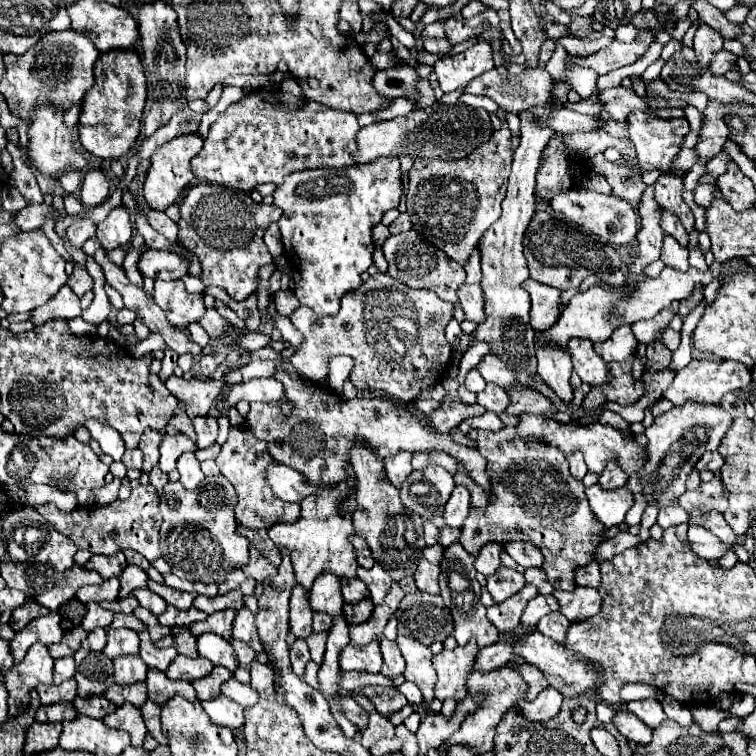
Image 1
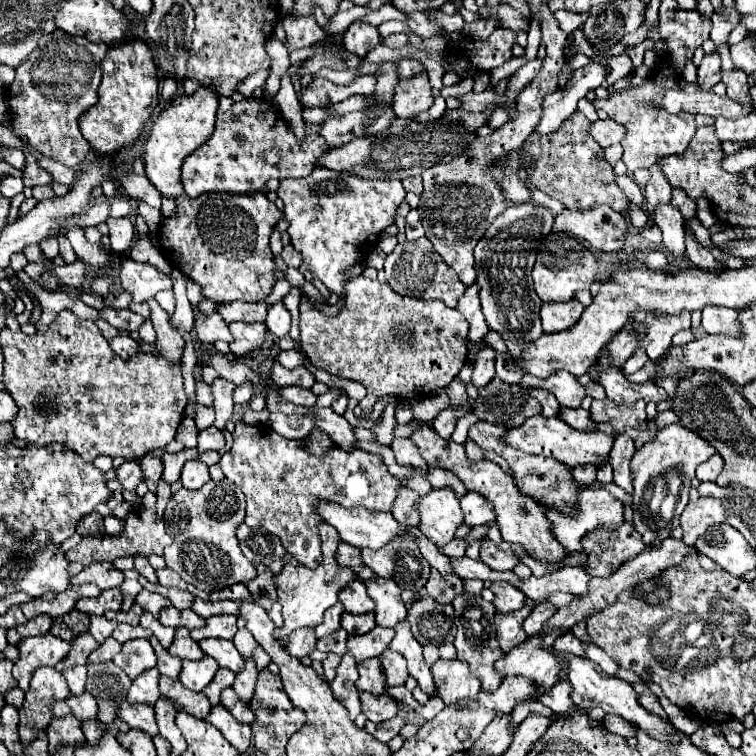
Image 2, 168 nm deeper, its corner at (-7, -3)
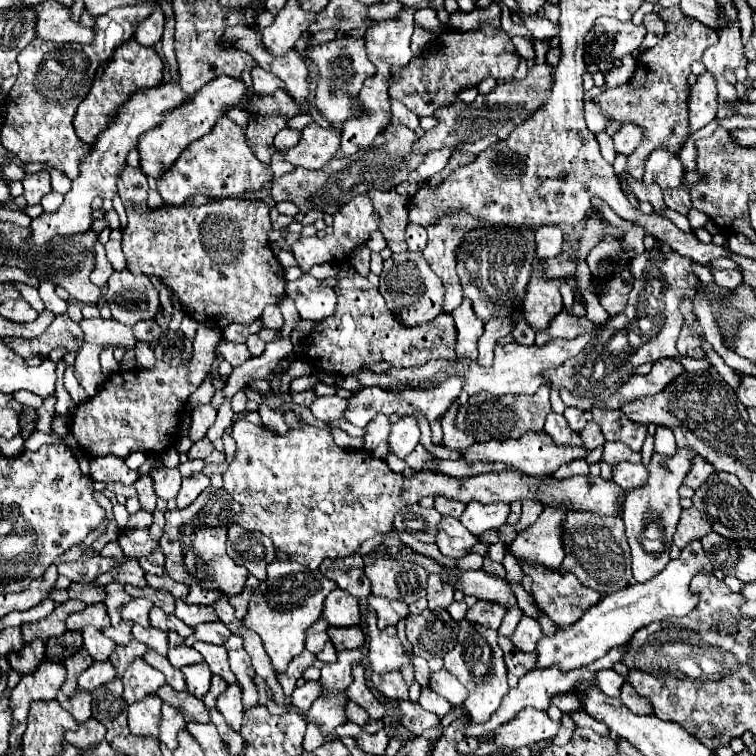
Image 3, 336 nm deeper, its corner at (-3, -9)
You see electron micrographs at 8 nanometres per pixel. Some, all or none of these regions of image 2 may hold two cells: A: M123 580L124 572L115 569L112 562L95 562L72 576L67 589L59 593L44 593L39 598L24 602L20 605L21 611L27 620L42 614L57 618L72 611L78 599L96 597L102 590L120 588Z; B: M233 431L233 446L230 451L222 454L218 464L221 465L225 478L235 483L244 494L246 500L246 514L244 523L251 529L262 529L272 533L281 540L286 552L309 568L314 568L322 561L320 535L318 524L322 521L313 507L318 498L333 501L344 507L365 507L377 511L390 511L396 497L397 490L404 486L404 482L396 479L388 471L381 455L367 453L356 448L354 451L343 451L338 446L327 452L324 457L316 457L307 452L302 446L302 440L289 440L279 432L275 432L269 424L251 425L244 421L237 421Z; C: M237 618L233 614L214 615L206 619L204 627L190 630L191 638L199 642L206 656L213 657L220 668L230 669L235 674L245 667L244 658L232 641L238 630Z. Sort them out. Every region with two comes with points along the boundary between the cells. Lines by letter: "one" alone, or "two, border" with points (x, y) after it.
A: two, border (71, 584), (91, 582), (101, 590)
B: one
C: two, border (231, 640), (208, 637), (197, 641)

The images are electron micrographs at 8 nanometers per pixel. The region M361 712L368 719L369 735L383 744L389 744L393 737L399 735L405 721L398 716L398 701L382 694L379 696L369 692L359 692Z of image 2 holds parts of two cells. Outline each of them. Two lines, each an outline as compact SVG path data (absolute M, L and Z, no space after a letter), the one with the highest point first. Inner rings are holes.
M359 692L361 702L361 712L368 719L368 722L382 723L398 716L398 701L382 694L379 696L369 692Z
M395 716L382 723L367 723L367 730L369 735L383 744L389 744L393 737L399 735L403 726L406 725L401 716Z

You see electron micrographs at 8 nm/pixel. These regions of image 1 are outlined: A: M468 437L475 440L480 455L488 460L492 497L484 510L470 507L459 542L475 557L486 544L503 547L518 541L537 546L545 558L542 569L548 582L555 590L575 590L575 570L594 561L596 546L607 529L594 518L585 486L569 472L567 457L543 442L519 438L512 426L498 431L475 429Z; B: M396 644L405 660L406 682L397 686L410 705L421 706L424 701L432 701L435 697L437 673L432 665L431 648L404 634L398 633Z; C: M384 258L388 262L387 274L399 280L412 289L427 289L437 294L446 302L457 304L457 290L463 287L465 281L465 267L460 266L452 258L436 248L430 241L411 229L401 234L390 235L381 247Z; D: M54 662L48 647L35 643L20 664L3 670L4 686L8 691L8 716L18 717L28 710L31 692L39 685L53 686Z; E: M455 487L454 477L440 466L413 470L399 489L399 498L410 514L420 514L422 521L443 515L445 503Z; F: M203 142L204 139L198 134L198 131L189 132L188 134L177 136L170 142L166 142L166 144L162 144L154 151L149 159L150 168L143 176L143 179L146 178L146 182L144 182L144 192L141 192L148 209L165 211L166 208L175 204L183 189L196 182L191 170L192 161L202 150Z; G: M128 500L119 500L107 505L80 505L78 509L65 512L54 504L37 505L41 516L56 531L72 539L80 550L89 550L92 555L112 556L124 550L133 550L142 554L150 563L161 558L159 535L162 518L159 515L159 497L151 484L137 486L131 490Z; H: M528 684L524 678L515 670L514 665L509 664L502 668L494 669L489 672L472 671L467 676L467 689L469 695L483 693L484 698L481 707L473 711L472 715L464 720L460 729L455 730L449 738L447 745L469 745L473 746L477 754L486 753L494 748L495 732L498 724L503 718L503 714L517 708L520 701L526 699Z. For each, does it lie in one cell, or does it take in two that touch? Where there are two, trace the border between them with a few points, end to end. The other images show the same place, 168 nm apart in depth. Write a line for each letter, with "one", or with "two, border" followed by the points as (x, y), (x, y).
A: one
B: two, border (406, 681), (411, 681), (419, 689), (421, 696), (425, 700)
C: one
D: one
E: one
F: one
G: one
H: one

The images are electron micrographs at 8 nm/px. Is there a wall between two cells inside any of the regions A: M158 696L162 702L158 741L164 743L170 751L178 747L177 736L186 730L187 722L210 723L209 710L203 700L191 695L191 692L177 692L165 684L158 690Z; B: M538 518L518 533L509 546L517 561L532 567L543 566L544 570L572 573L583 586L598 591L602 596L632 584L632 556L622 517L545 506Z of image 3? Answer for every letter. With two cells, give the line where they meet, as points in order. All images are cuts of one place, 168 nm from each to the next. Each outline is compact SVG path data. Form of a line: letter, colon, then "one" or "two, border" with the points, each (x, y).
A: two, border (162, 702), (164, 701), (174, 706), (187, 721)
B: two, border (570, 510), (563, 517), (561, 526), (561, 541), (564, 554), (560, 562), (560, 569)

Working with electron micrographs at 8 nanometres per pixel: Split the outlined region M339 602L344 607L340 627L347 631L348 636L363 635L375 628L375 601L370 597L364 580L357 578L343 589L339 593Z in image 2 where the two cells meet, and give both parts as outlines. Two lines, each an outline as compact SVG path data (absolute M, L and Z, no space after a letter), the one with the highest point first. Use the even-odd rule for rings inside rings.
M359 578L339 593L339 602L347 613L365 614L372 613L375 609L375 601L370 597L364 580Z
M344 612L341 616L340 627L347 631L348 636L351 635L363 635L369 631L372 631L376 626L375 614L365 613L365 614L353 614Z

